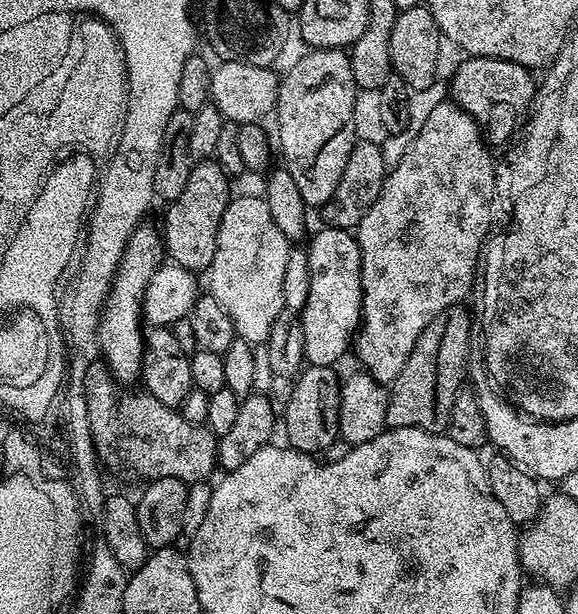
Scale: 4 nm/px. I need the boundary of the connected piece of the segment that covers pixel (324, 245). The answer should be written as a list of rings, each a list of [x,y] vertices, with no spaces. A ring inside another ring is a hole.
[[[327,226],[321,229],[306,244],[310,266],[310,294],[306,298],[306,306],[298,315],[302,326],[305,361],[311,366],[330,368],[339,365],[339,360],[343,358],[347,348],[349,351],[360,326],[360,307],[364,297],[362,258],[355,235],[349,229]]]

